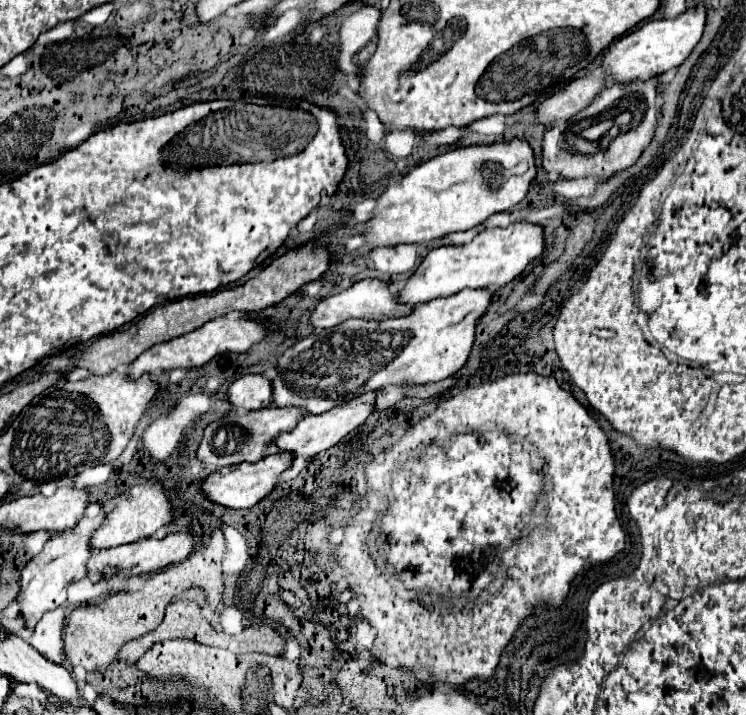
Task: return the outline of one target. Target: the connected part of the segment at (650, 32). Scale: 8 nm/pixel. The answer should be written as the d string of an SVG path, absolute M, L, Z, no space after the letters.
M698 4L694 8L688 8L684 14L676 18L662 18L662 20L650 20L636 30L624 34L620 40L616 40L602 56L602 68L608 70L608 82L632 82L636 78L648 80L656 74L664 74L666 70L680 66L694 46L700 42L706 28L706 6Z

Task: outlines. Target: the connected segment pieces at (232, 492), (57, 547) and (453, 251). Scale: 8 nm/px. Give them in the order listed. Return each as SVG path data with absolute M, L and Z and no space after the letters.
M292 452L268 454L264 460L260 460L256 464L248 464L248 462L234 464L234 466L228 466L228 468L222 468L222 470L210 474L204 480L202 488L204 488L204 494L208 496L208 500L212 500L212 502L218 502L228 508L252 508L278 486L282 472L286 472L292 464L294 464Z
M112 500L100 504L98 516L94 516L94 518L84 516L78 522L78 526L74 526L70 530L58 532L54 538L50 538L44 544L42 552L38 556L34 556L24 566L22 576L20 576L20 594L18 594L18 600L20 600L20 612L26 618L26 628L28 630L32 630L36 626L36 622L42 618L44 612L54 610L60 604L64 604L66 596L68 596L68 588L88 574L86 564L88 564L88 560L90 560L90 556L94 552L94 548L90 546L90 538L104 524L110 508L112 508Z
M514 220L506 228L486 228L470 244L440 246L432 250L416 274L398 292L406 304L424 304L458 294L464 288L498 288L520 276L546 250L546 234L540 224Z

